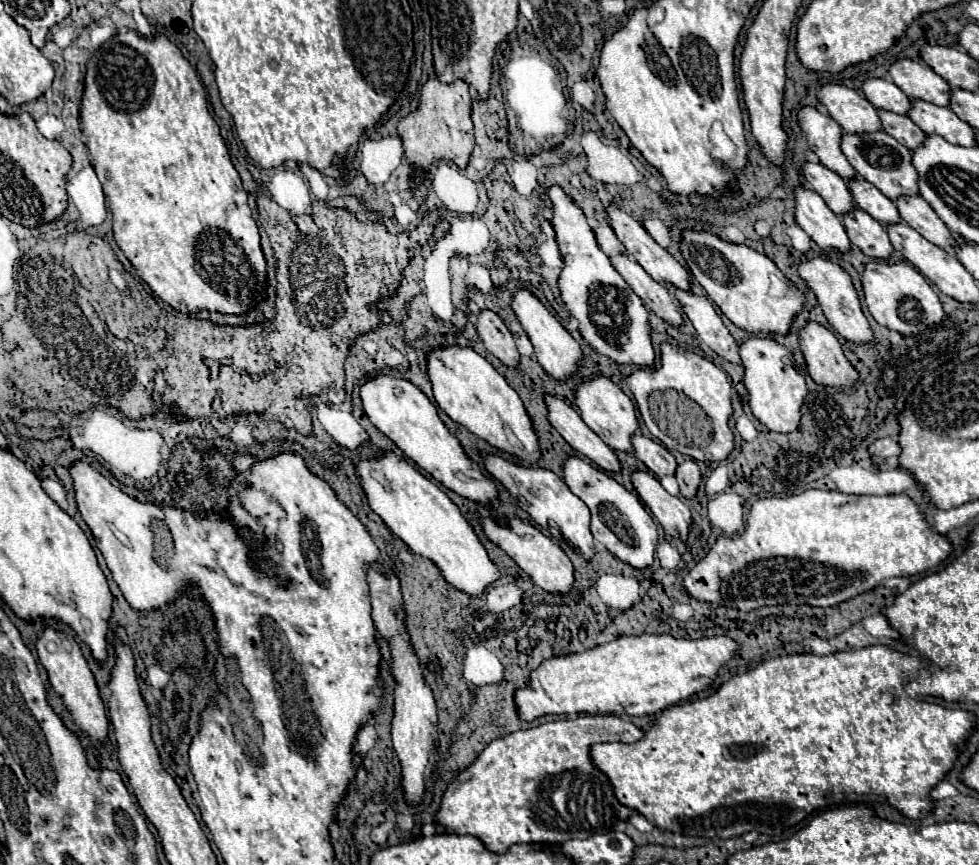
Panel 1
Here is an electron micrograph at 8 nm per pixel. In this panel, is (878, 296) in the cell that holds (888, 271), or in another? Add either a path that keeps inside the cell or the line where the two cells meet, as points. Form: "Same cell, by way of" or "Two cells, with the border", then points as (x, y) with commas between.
Same cell, by way of (880, 284)

